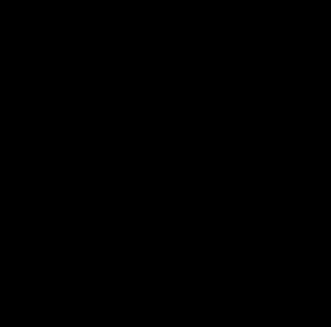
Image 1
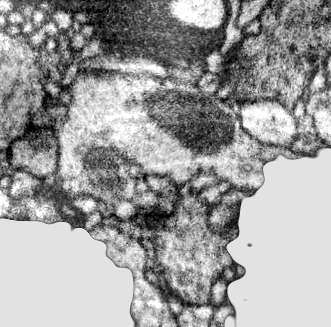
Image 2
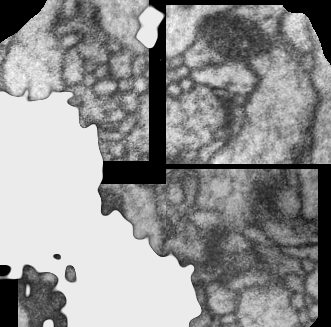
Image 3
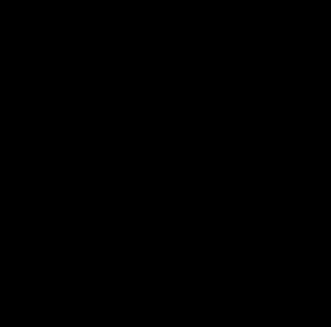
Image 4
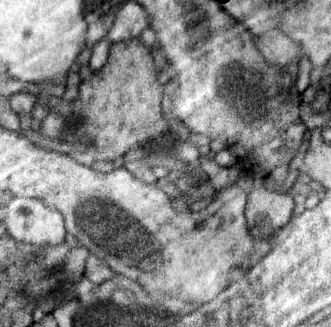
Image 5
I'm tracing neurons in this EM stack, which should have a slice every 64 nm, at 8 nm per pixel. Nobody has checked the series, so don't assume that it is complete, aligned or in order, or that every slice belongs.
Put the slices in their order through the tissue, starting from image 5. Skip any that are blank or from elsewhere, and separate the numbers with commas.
5, 2, 3

